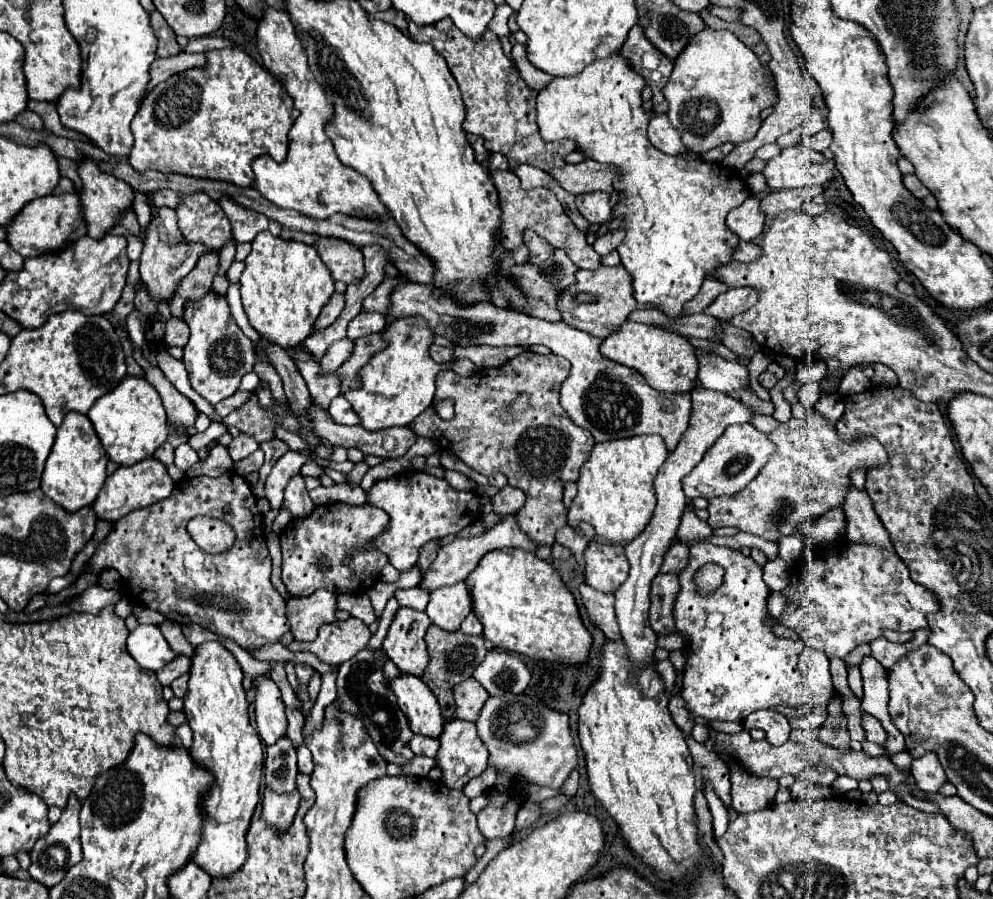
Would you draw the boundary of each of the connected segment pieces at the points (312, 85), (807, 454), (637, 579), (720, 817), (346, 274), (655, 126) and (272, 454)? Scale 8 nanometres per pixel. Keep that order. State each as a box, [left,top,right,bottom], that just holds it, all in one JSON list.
[[253,7,389,221],[707,413,887,543],[615,389,755,669],[703,783,729,837],[313,237,365,283],[647,115,689,155],[253,439,289,499]]

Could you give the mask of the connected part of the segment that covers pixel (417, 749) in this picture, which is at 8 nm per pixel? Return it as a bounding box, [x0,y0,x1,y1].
[411,735,439,757]

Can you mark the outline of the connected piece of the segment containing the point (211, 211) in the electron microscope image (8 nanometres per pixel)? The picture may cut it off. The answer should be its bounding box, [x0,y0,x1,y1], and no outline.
[177,193,231,251]

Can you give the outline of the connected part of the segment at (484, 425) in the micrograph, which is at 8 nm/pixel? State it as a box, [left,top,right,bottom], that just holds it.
[411,351,595,545]

